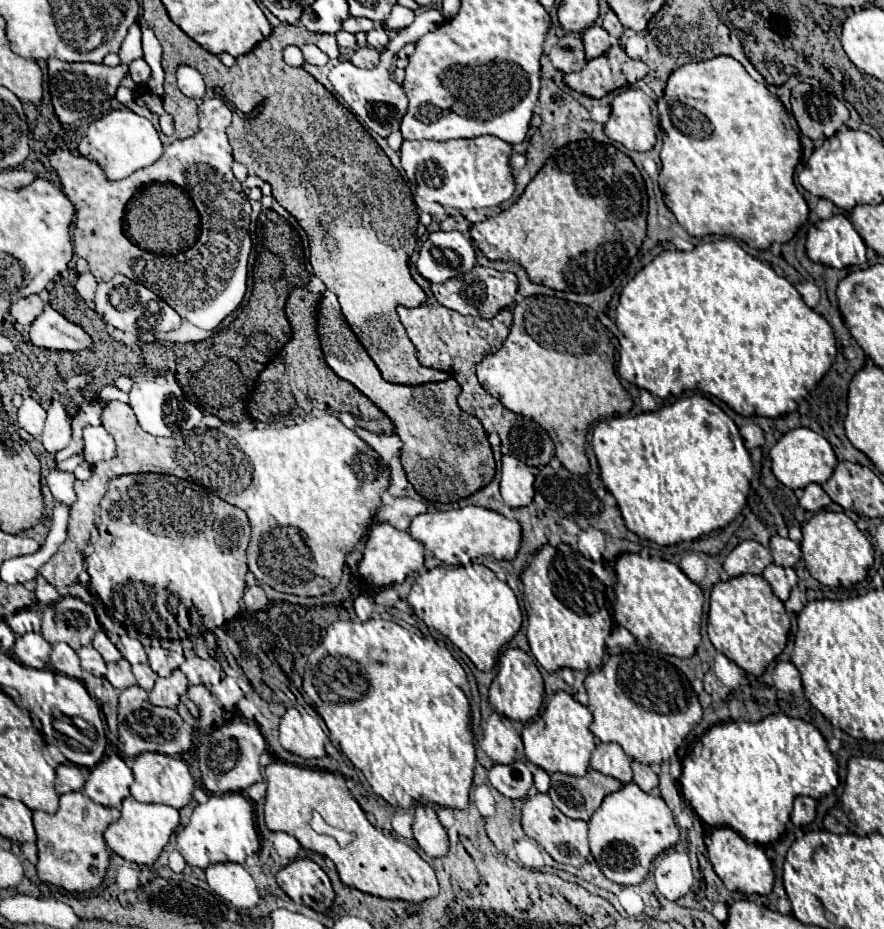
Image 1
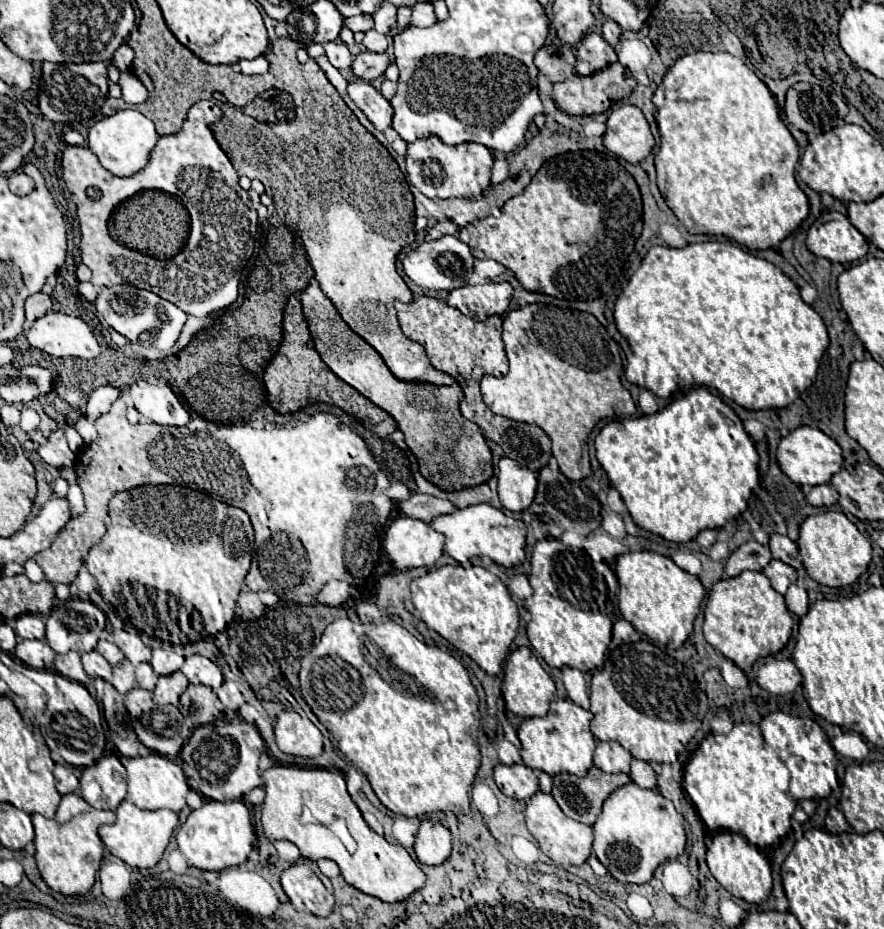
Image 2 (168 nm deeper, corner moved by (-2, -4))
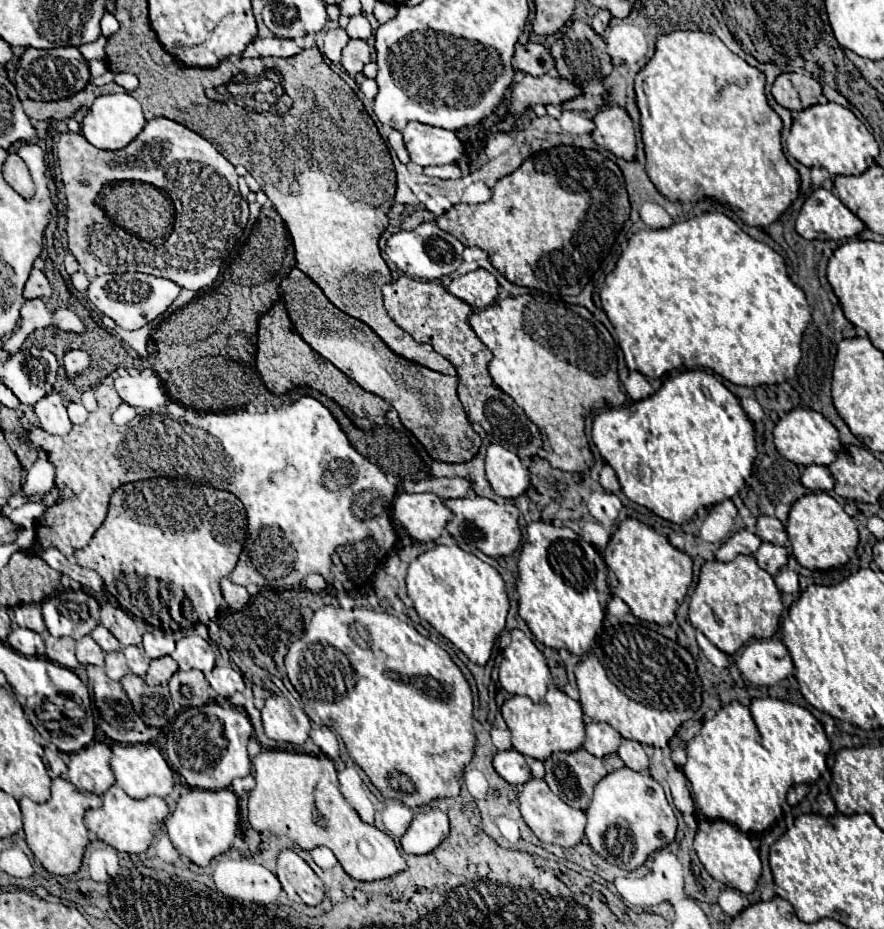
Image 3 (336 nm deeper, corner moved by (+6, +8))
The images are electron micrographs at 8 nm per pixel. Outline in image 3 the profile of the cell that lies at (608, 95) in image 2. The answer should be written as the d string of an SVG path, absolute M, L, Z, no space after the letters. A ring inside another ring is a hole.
M524 75L524 79L520 83L514 83L512 89L512 107L510 107L510 117L506 121L496 123L492 129L500 129L500 131L510 131L516 117L524 111L524 107L528 105L536 105L536 103L552 103L552 105L562 105L574 97L580 97L582 89L570 81L566 81L564 77L552 77L552 75L540 75L540 77L532 77L532 75Z

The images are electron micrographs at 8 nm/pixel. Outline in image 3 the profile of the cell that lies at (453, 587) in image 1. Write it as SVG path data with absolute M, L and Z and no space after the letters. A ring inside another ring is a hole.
M438 545L410 563L406 585L408 597L422 619L450 639L470 661L478 665L488 663L494 641L506 625L506 613L510 607L504 581L492 565L462 551L458 545Z

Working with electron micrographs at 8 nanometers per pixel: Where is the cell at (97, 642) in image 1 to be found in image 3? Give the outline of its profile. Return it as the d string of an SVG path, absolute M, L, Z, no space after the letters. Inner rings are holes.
M98 625L98 627L90 633L90 637L102 647L102 651L118 651L118 649L122 649L120 641L118 641L104 625Z

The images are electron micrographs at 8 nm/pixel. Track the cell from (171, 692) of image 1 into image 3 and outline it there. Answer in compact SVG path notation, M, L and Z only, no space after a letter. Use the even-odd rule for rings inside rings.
M166 655L166 657L154 659L154 661L150 663L150 669L148 669L144 681L146 681L150 687L156 687L156 685L166 687L168 681L170 681L170 677L172 677L176 671L178 671L176 661Z

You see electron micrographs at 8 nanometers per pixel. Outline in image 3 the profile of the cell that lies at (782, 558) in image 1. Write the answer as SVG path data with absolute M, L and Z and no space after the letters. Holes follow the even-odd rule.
M762 515L758 519L758 525L756 525L756 535L766 541L766 543L774 543L774 545L788 545L788 535L786 535L786 529L784 525L776 519L776 517L768 517L768 515Z

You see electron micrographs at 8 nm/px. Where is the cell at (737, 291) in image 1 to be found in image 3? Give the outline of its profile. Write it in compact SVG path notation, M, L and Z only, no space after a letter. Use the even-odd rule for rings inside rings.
M704 213L700 217L692 217L688 221L674 223L668 229L642 229L632 235L626 251L620 255L616 267L612 273L608 273L604 287L600 291L602 299L602 310L606 316L595 316L610 332L613 339L624 351L624 359L630 371L640 371L642 375L650 379L660 379L664 375L670 375L674 371L684 371L684 369L712 369L720 377L728 379L734 385L744 385L744 387L758 387L758 385L774 385L774 383L784 383L786 379L794 377L796 365L800 363L802 351L802 335L808 323L812 321L810 315L810 305L806 301L806 295L802 293L800 287L796 287L788 273L784 259L768 245L754 241L750 235L746 235L730 217L724 213Z

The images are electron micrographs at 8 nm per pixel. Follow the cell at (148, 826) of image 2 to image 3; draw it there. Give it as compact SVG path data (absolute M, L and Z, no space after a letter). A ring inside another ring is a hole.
M112 785L102 795L104 805L100 809L86 811L86 827L96 833L98 839L106 841L118 851L124 853L144 853L148 845L154 839L154 823L164 821L164 815L168 815L168 805L160 797L146 797L146 799L132 799L128 797L118 785Z

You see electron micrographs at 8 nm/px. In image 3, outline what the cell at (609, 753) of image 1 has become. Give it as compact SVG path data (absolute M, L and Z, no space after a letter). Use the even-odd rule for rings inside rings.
M586 723L584 749L594 757L606 757L618 751L622 737L608 723Z

